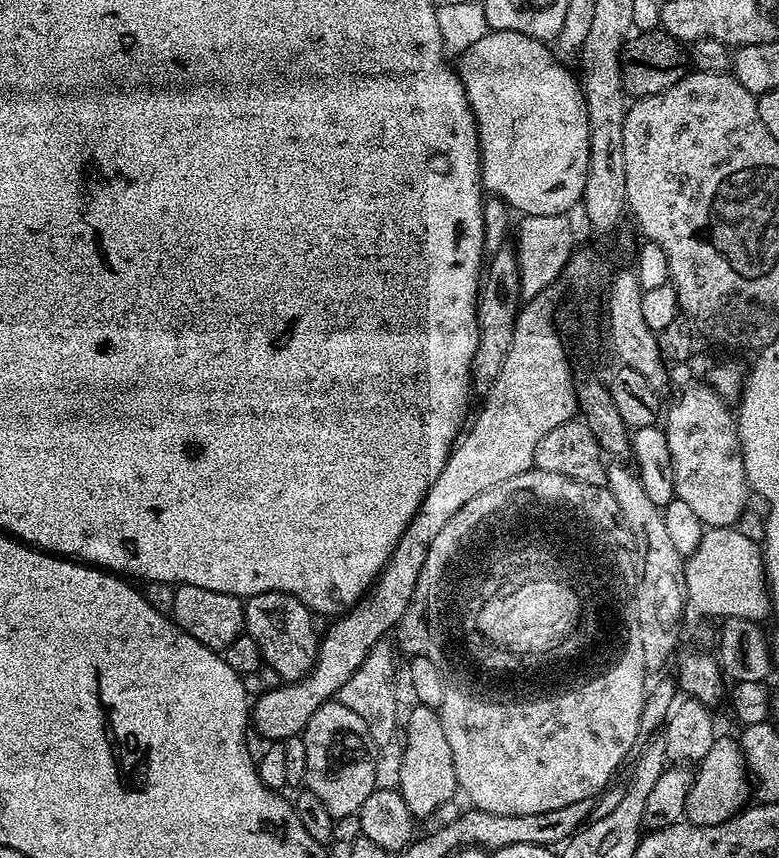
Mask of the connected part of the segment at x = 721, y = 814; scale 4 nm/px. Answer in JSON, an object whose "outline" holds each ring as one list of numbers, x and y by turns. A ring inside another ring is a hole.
{"outline":[[718,738,714,746,710,746,708,753,698,762,686,798,684,815,689,824,698,826,721,824,735,816,749,803,748,796,750,800,750,777,739,743,735,739]]}

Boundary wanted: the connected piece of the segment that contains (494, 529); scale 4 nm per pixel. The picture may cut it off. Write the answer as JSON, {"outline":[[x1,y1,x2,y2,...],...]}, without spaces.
{"outline":[[504,484,504,488,492,488,492,492,484,492,484,496,476,496,476,500,472,500,472,504,468,504,468,508,464,508,464,512,457,511,449,520,443,521,438,534,434,534,434,542,430,542,430,550,426,554,426,565,431,566,430,579,426,582,428,597,426,597,426,610,424,611,428,623,426,655,431,658,434,666,438,666,438,670,444,675,444,689,446,690,446,698,438,709,440,721,442,722,442,730,446,730,446,742,450,742,450,754,454,754,454,774,459,791,468,795,469,801,467,803,471,807,480,808,483,812,542,814,542,810,558,810,558,806,570,806,574,802,592,800,613,783,614,777,612,775,615,774,616,767,624,759,629,759,631,747,641,739,639,719,642,718,646,695,646,685,644,686,646,669,642,658,642,641,638,639,638,626,633,623,632,616,602,618,602,614,608,616,608,614,616,612,616,608,614,610,606,608,606,602,602,598,602,574,594,574,594,571,589,572,588,564,584,564,584,560,576,560,576,556,579,556,578,552,572,552,572,556,568,556,568,552,572,552,572,544,552,544,552,528,548,528,548,532,544,532,544,512,512,512,512,484]]}

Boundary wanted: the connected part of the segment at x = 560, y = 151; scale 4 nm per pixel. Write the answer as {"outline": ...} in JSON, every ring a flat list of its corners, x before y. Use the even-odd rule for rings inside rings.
{"outline":[[489,31,474,46,470,46,459,57,458,75,464,84,464,93,468,96,468,104,476,116,476,129,480,139,480,182,485,193,500,197,512,210,524,216,562,216,571,213,571,208,581,203,584,198,584,187,588,181,588,163,590,162,590,130,588,129,588,106,584,101,584,89,577,73,572,72,564,64,565,61,545,41,536,40,521,32]]}

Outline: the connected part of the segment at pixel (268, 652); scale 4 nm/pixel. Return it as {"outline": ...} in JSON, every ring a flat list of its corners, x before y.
{"outline":[[285,592,254,594,244,600,244,632,258,642,260,659,281,675,284,682,301,680,316,664,318,628,314,613,298,598]]}

